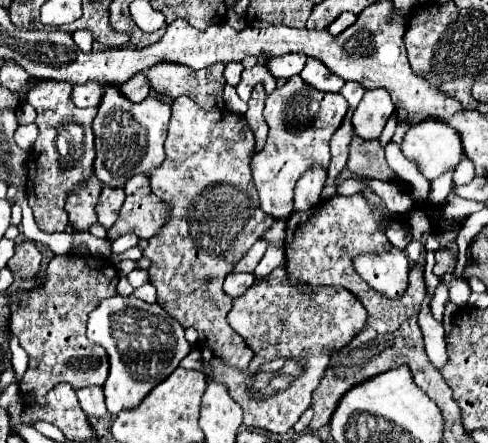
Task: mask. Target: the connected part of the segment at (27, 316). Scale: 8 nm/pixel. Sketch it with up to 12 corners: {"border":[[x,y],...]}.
{"border":[[55,255],[13,289],[9,333],[29,355],[23,395],[103,385],[87,313],[117,295],[107,257]]}

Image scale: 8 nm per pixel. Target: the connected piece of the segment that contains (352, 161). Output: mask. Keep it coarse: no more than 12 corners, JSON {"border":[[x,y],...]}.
{"border":[[353,137],[347,169],[361,179],[405,185],[377,139]]}

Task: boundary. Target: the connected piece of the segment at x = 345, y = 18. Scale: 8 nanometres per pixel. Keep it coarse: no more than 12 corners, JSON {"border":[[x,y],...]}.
{"border":[[341,13],[327,29],[331,35],[345,31],[357,15]]}

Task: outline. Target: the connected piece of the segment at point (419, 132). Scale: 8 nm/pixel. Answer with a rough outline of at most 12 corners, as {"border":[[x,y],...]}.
{"border":[[437,117],[413,123],[401,151],[429,181],[463,157],[457,129]]}

